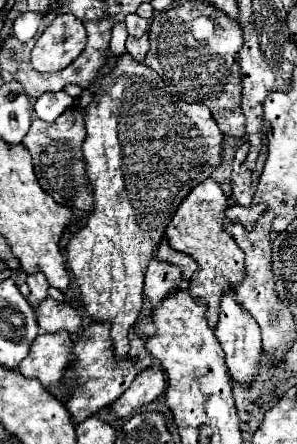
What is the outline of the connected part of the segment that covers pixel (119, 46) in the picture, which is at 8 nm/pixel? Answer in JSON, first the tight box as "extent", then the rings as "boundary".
{"extent":[111,23,127,57],"boundary":[[[117,23],[117,27],[113,27],[113,35],[111,35],[111,51],[113,51],[113,55],[121,57],[123,53],[127,53],[125,41],[127,41],[125,23]]]}

